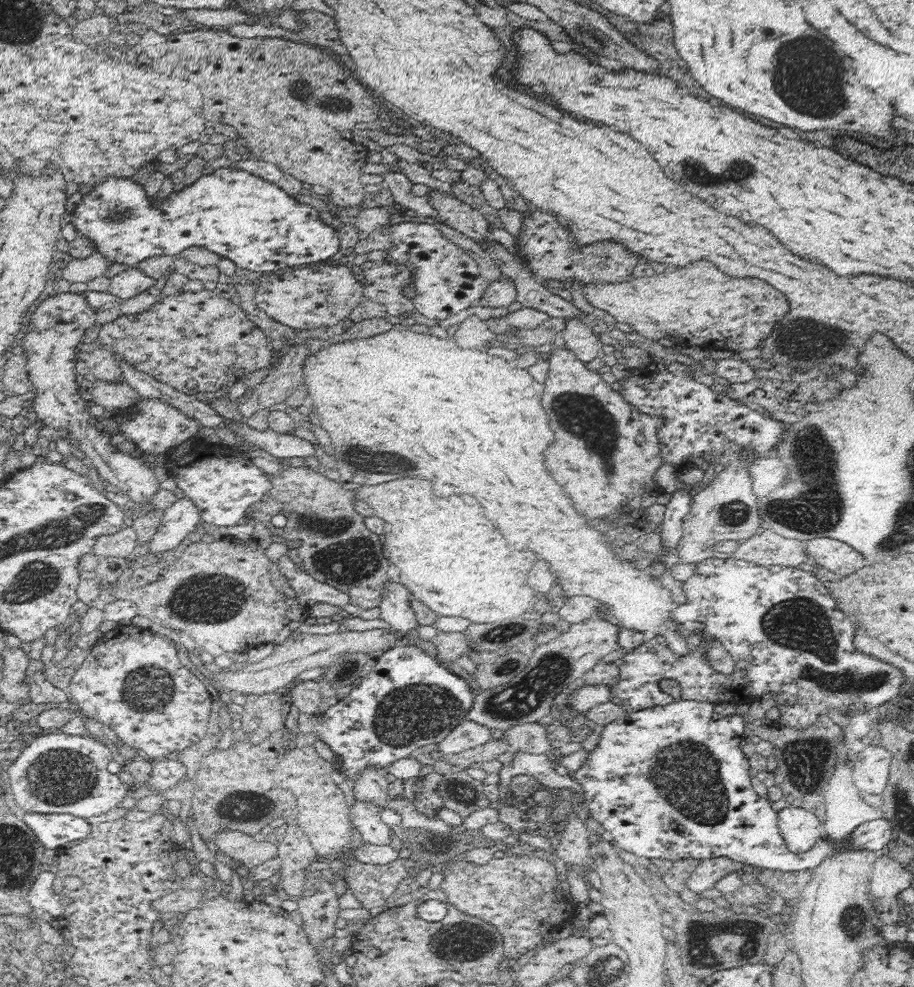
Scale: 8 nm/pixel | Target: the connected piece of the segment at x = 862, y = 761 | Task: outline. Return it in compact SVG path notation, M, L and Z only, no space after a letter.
M873 742L858 754L854 762L854 782L860 790L868 794L882 794L888 784L892 753Z

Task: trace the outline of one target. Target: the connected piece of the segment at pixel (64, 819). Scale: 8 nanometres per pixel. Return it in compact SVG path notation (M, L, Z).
M25 812L21 816L46 849L58 849L73 844L92 833L92 826L86 818L70 814Z

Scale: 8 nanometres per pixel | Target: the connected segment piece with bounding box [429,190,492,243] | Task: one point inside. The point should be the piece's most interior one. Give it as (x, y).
(469, 221)

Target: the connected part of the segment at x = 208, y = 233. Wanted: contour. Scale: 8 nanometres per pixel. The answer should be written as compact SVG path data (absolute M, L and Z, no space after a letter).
M233 165L218 168L209 175L202 175L184 190L173 192L168 202L158 208L154 208L153 204L154 200L148 199L143 186L132 179L112 176L95 185L89 195L84 195L74 213L66 220L72 222L80 236L92 239L98 252L106 259L127 264L128 267L136 267L150 256L175 255L188 246L204 246L205 249L215 250L216 254L241 263L244 269L269 274L320 262L328 263L340 249L337 227L325 224L316 209L296 201L277 183L266 182L255 174L236 170Z

